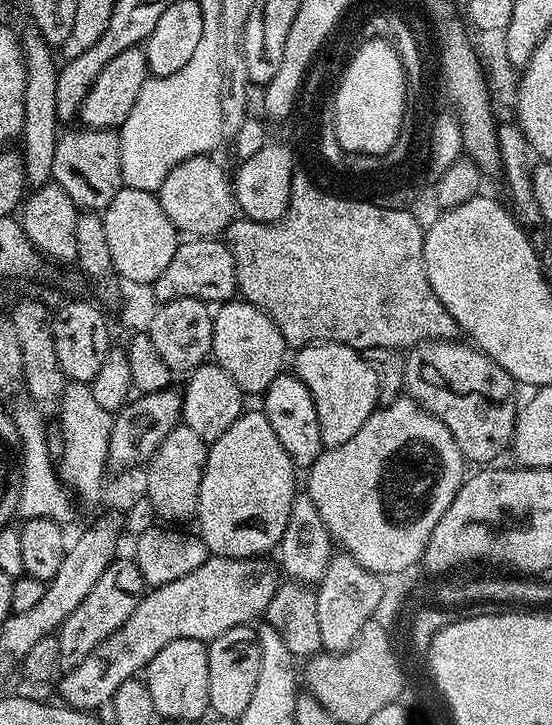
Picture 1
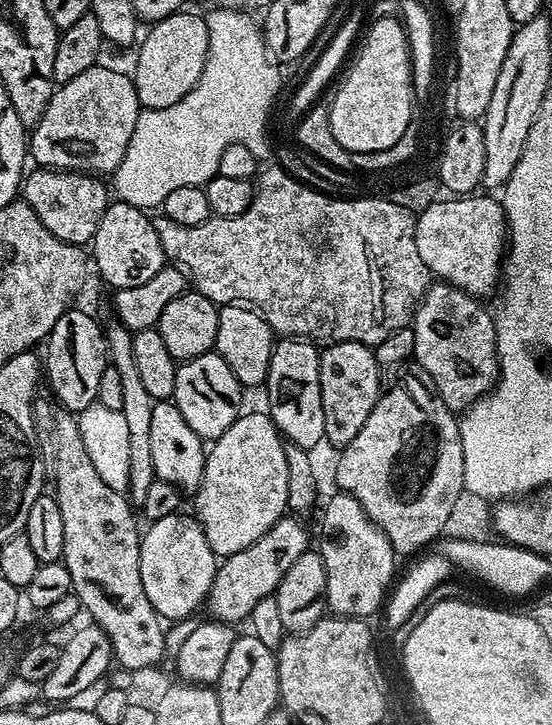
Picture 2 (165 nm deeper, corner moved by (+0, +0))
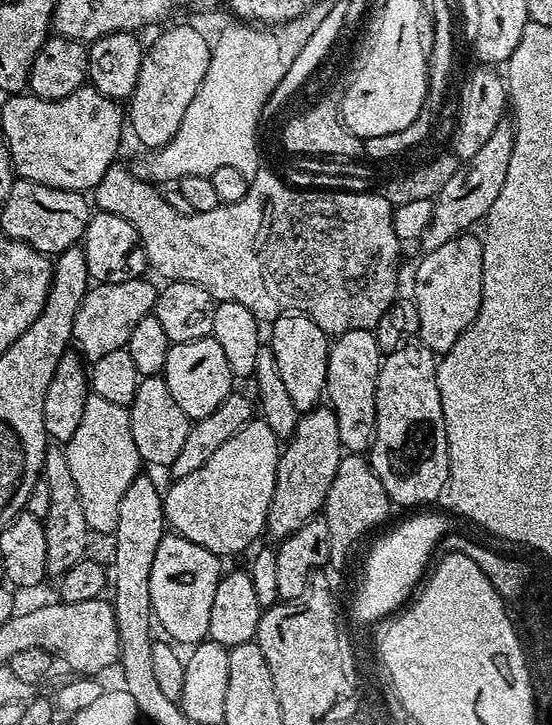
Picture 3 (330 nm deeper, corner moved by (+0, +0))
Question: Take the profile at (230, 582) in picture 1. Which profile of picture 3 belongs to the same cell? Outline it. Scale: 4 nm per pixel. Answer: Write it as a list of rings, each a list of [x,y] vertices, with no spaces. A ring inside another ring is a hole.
[[[318,406],[299,417],[293,436],[281,449],[274,494],[271,495],[270,510],[267,511],[266,532],[274,538],[273,541],[288,539],[317,517],[324,507],[326,494],[343,455],[338,420],[331,407]]]

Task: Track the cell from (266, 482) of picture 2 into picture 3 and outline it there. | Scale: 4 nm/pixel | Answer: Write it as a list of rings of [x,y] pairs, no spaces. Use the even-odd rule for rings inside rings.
[[[261,418],[242,426],[207,460],[206,466],[175,481],[173,488],[163,493],[167,527],[221,558],[246,551],[265,531],[281,449],[282,441]]]

